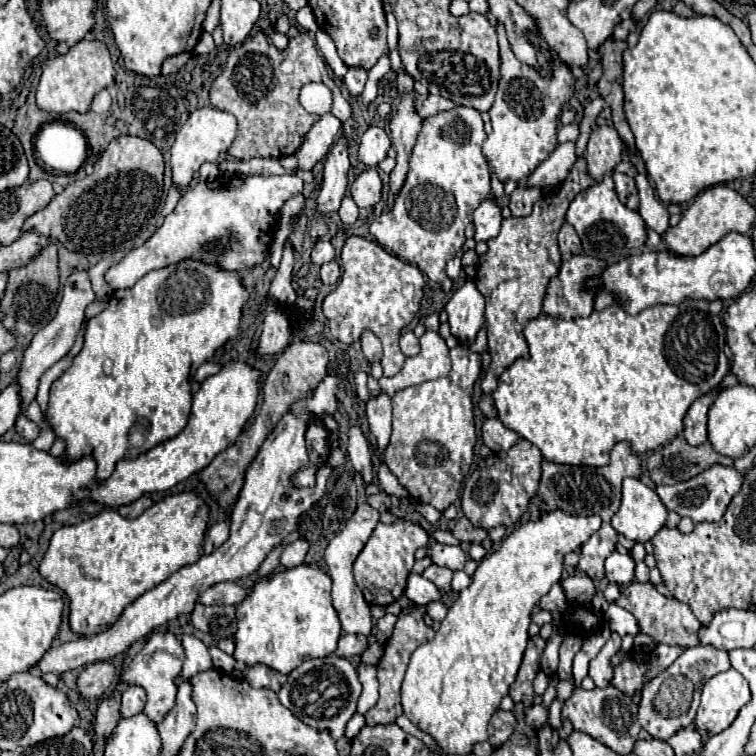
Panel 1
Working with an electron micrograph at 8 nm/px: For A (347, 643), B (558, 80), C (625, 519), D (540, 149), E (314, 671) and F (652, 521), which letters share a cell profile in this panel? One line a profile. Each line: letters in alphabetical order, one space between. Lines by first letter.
A
B D
C F
E

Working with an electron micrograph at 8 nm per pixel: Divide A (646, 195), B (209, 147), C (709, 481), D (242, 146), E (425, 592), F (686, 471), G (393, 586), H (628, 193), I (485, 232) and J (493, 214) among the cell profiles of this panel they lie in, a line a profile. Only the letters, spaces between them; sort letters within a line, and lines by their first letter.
A
B
C
D
E
F
G
H
I J

